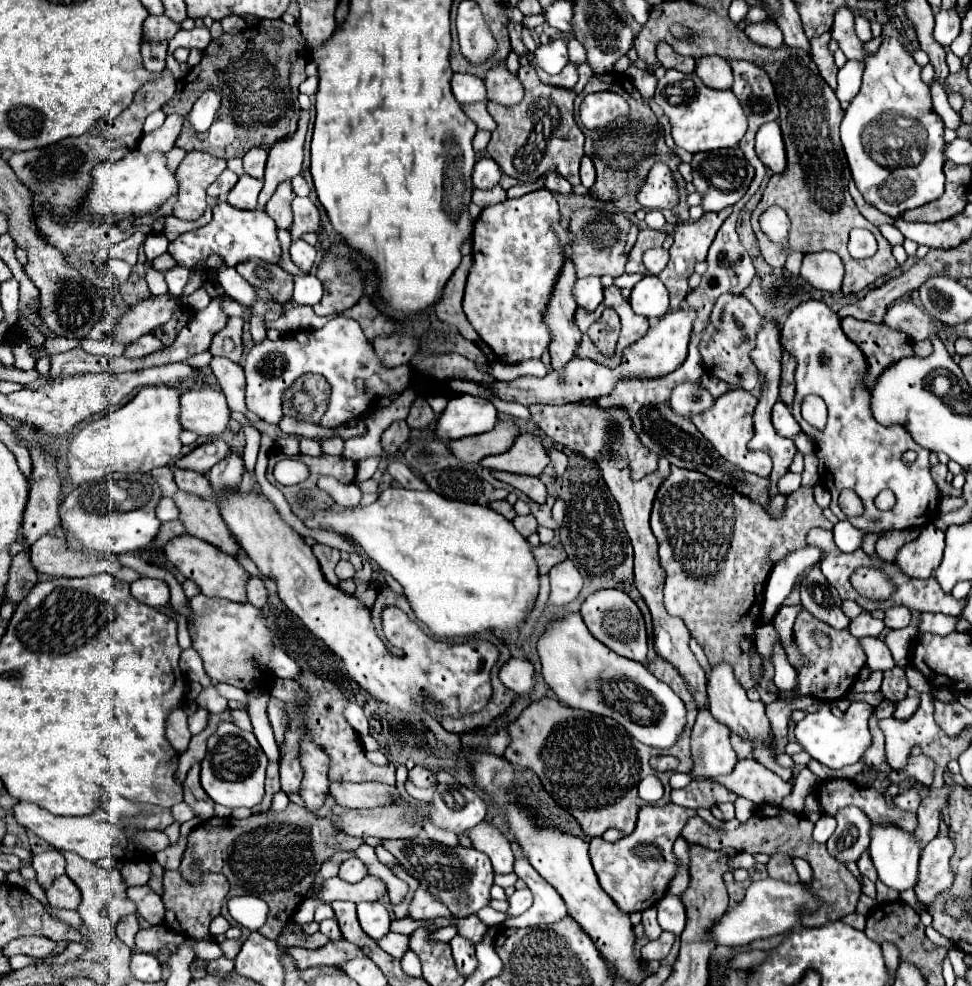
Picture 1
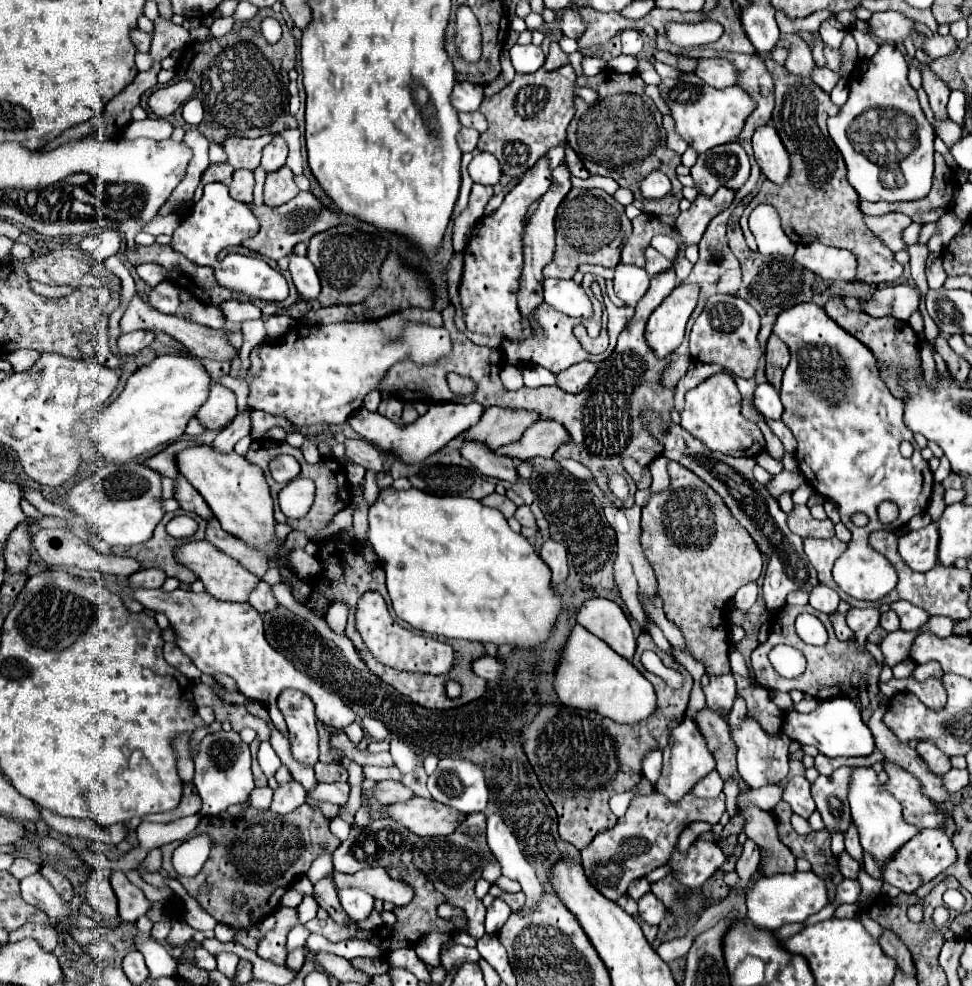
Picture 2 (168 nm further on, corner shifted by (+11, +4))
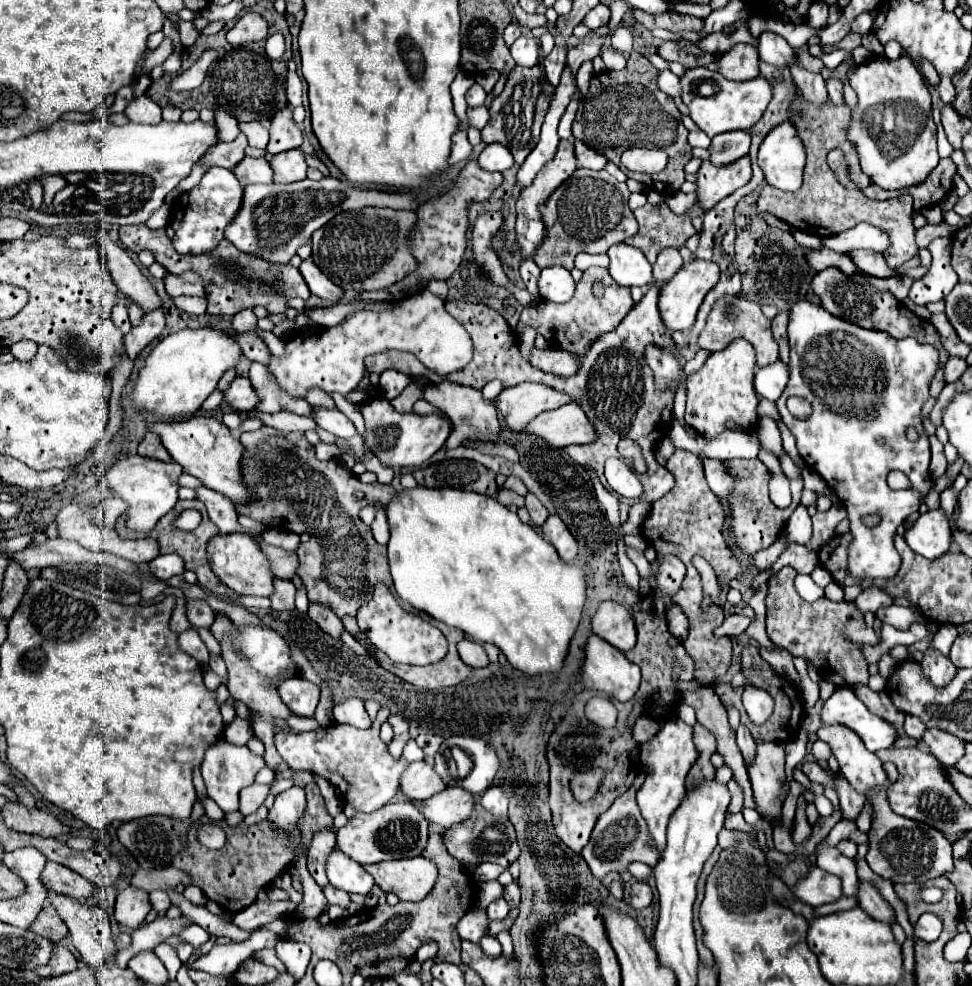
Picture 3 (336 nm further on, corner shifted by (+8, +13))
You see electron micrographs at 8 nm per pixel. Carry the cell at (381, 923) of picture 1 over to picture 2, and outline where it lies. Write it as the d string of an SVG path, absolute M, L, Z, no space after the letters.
M339 889L337 893L339 893L343 909L347 911L347 915L353 921L357 921L357 923L365 921L371 915L375 899L371 895L367 895L365 891L359 891L359 889Z

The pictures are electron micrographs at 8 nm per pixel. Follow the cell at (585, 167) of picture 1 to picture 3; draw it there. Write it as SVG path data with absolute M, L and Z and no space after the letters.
M576 140L574 142L574 146L576 146L576 160L578 160L578 166L580 168L590 168L590 170L602 170L604 166L606 166L606 156L604 154L600 154L600 152L596 152L594 148L590 148L590 146L586 146L584 142L580 142L580 140Z

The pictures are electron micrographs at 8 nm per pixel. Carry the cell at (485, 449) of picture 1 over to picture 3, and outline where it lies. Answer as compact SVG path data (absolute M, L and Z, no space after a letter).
M524 382L512 388L504 388L502 394L494 400L496 408L504 414L506 424L516 432L524 430L524 426L538 414L560 408L568 402L572 402L568 394L552 390L550 386L538 382L534 384Z

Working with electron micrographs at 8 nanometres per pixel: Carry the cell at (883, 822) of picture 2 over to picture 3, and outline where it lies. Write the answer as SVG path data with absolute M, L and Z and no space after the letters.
M832 724L822 726L817 731L817 737L830 746L840 764L840 772L848 778L854 790L868 794L868 790L874 790L876 786L882 786L884 790L890 786L888 776L882 770L882 762L876 754L866 750L854 730L842 724Z

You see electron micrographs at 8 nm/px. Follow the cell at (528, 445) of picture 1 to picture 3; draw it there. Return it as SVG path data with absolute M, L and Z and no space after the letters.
M576 402L542 412L524 428L524 432L542 436L554 448L566 448L570 444L590 444L598 440L596 428L584 414L582 406L578 406Z

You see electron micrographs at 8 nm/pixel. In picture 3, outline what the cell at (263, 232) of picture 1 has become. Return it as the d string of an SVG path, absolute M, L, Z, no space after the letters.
M214 166L202 176L196 188L182 194L174 202L174 220L170 224L176 232L174 248L180 254L188 252L200 254L202 250L212 250L224 238L224 228L230 222L230 218L234 218L240 204L242 204L242 186L238 184L236 176L226 168Z

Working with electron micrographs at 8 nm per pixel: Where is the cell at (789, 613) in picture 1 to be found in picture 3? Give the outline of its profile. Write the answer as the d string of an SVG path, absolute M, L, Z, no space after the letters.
M798 574L798 576L796 576L796 590L798 590L798 594L800 594L804 600L808 600L808 602L814 602L814 600L818 600L818 598L824 596L824 588L816 586L810 576L800 576L800 574Z

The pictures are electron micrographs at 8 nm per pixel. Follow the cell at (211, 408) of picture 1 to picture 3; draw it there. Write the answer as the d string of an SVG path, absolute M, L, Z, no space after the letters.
M244 376L234 378L232 386L224 392L224 398L234 410L254 410L260 402L254 386L250 384L250 378Z

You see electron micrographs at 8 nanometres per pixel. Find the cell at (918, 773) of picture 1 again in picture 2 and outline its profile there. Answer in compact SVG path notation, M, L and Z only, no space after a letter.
M919 741L917 753L919 753L919 757L925 761L925 765L929 767L929 771L935 773L935 775L945 775L945 773L951 769L949 757L945 757L933 743Z

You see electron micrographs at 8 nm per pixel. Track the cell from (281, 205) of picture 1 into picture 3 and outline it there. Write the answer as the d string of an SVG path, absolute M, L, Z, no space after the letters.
M300 148L286 150L270 160L270 166L274 170L274 182L288 184L296 180L306 178L306 154Z

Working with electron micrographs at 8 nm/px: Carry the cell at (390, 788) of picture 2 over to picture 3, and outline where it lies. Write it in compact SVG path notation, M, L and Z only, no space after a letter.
M412 762L402 776L402 794L412 800L426 800L446 788L446 782L438 778L434 766L426 762Z

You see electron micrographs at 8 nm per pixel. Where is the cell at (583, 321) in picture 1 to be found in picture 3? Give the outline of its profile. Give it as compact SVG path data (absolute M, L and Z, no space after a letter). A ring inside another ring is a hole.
M592 266L592 268L582 272L580 282L576 282L574 298L568 300L566 304L540 302L538 308L524 308L520 324L518 324L518 332L524 326L532 326L532 328L536 328L538 334L544 334L544 336L546 336L546 330L564 330L560 336L564 342L564 348L568 352L574 352L574 354L584 354L586 346L590 346L590 342L594 342L594 338L598 338L598 334L614 330L620 324L620 320L630 312L632 306L634 306L634 302L630 298L630 288L616 284L610 278L606 268ZM596 278L600 278L604 284L604 296L602 298L596 298L592 294L592 286L594 286Z

